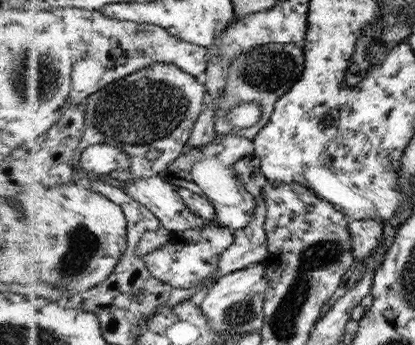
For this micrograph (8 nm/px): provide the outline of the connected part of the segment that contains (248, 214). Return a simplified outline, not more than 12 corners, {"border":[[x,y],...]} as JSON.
{"border":[[230,132],[189,148],[165,177],[212,200],[217,220],[247,228],[257,207],[236,164],[256,153]]}

